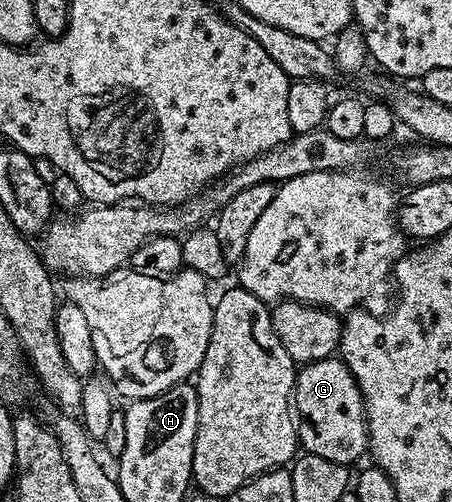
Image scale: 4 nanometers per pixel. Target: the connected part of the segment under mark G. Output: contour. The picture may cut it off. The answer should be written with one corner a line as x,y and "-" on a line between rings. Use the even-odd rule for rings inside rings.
335,356
305,363
295,373
292,410
296,415
298,441
305,453
324,456
324,460
332,460
345,467
349,467
350,462
356,461
361,454
367,453
370,438
367,436
366,428
366,405
352,372
342,363
341,357

